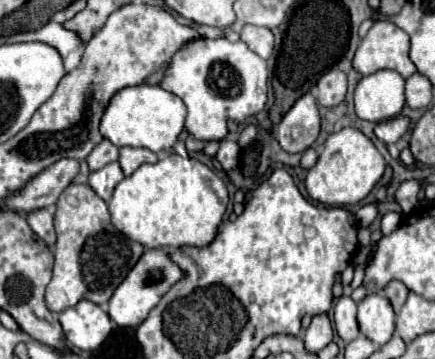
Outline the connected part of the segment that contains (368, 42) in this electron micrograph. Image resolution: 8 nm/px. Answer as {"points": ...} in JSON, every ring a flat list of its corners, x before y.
{"points":[[378,20,360,42,352,64,364,76,390,68,404,78,410,78,416,72,416,66,408,58,408,48,408,34,404,30,390,20]]}

